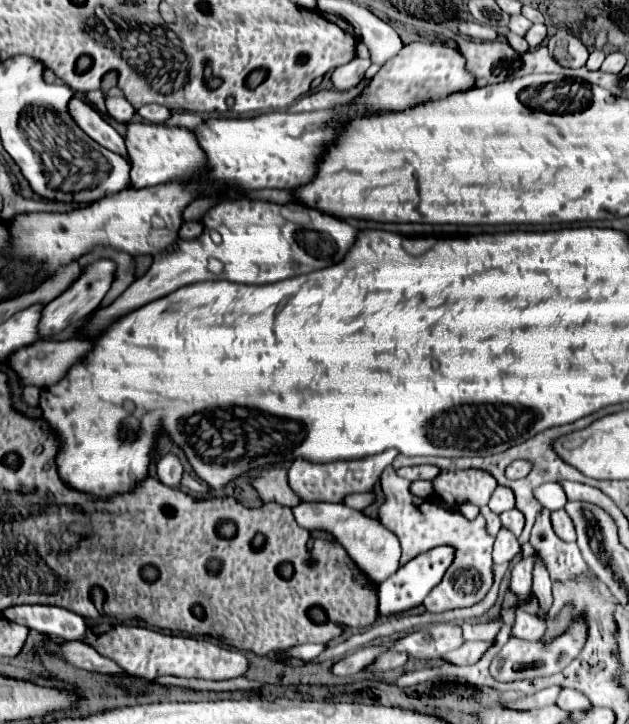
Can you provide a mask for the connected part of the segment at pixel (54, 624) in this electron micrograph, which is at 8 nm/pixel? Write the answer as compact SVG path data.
M14 606L4 612L4 616L12 622L34 628L42 634L58 636L66 642L86 640L86 620L74 612L54 608L54 606Z

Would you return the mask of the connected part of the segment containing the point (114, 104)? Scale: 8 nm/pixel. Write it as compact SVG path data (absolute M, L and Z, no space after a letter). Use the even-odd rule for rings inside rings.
M124 96L106 98L106 108L108 108L108 114L114 116L116 120L120 120L120 122L128 122L134 116L134 108Z

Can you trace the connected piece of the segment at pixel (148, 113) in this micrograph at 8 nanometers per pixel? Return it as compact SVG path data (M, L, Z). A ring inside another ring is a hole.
M148 104L148 106L144 106L144 118L146 120L154 120L154 122L168 120L170 118L170 110L160 106L160 104Z

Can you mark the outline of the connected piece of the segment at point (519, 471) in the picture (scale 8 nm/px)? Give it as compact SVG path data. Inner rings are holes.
M512 462L508 468L506 468L506 478L510 480L518 480L518 478L524 478L526 474L530 472L530 462Z

